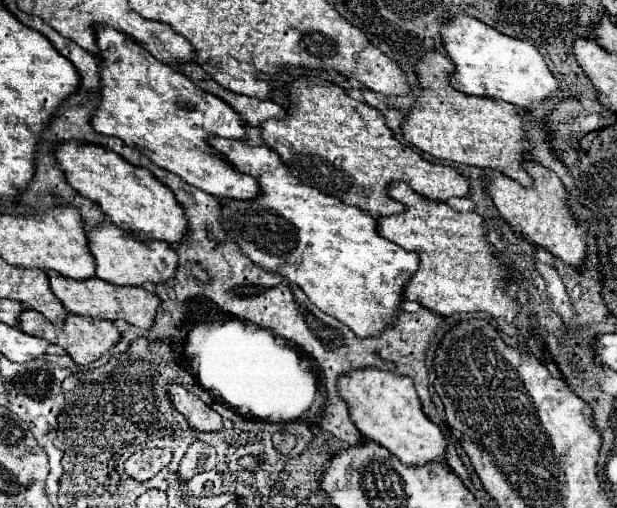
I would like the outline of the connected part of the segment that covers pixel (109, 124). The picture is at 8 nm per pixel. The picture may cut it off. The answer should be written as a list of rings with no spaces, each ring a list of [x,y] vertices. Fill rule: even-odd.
[[[96,28],[102,54],[102,102],[94,112],[92,126],[106,136],[122,138],[130,148],[146,154],[156,166],[178,174],[188,184],[232,200],[254,200],[260,194],[258,182],[224,160],[208,138],[222,136],[244,140],[246,128],[240,114],[214,94],[200,90],[190,78],[156,60],[130,36],[112,28]]]

